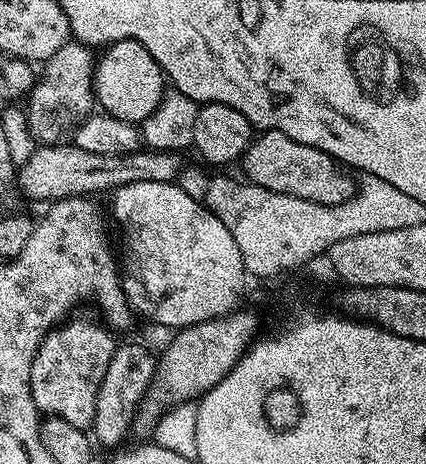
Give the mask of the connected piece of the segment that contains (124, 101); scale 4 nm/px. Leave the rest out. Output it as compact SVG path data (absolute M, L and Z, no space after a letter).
M125 38L111 43L99 55L94 70L95 101L116 119L135 124L152 115L164 97L166 77L158 62L138 40Z

